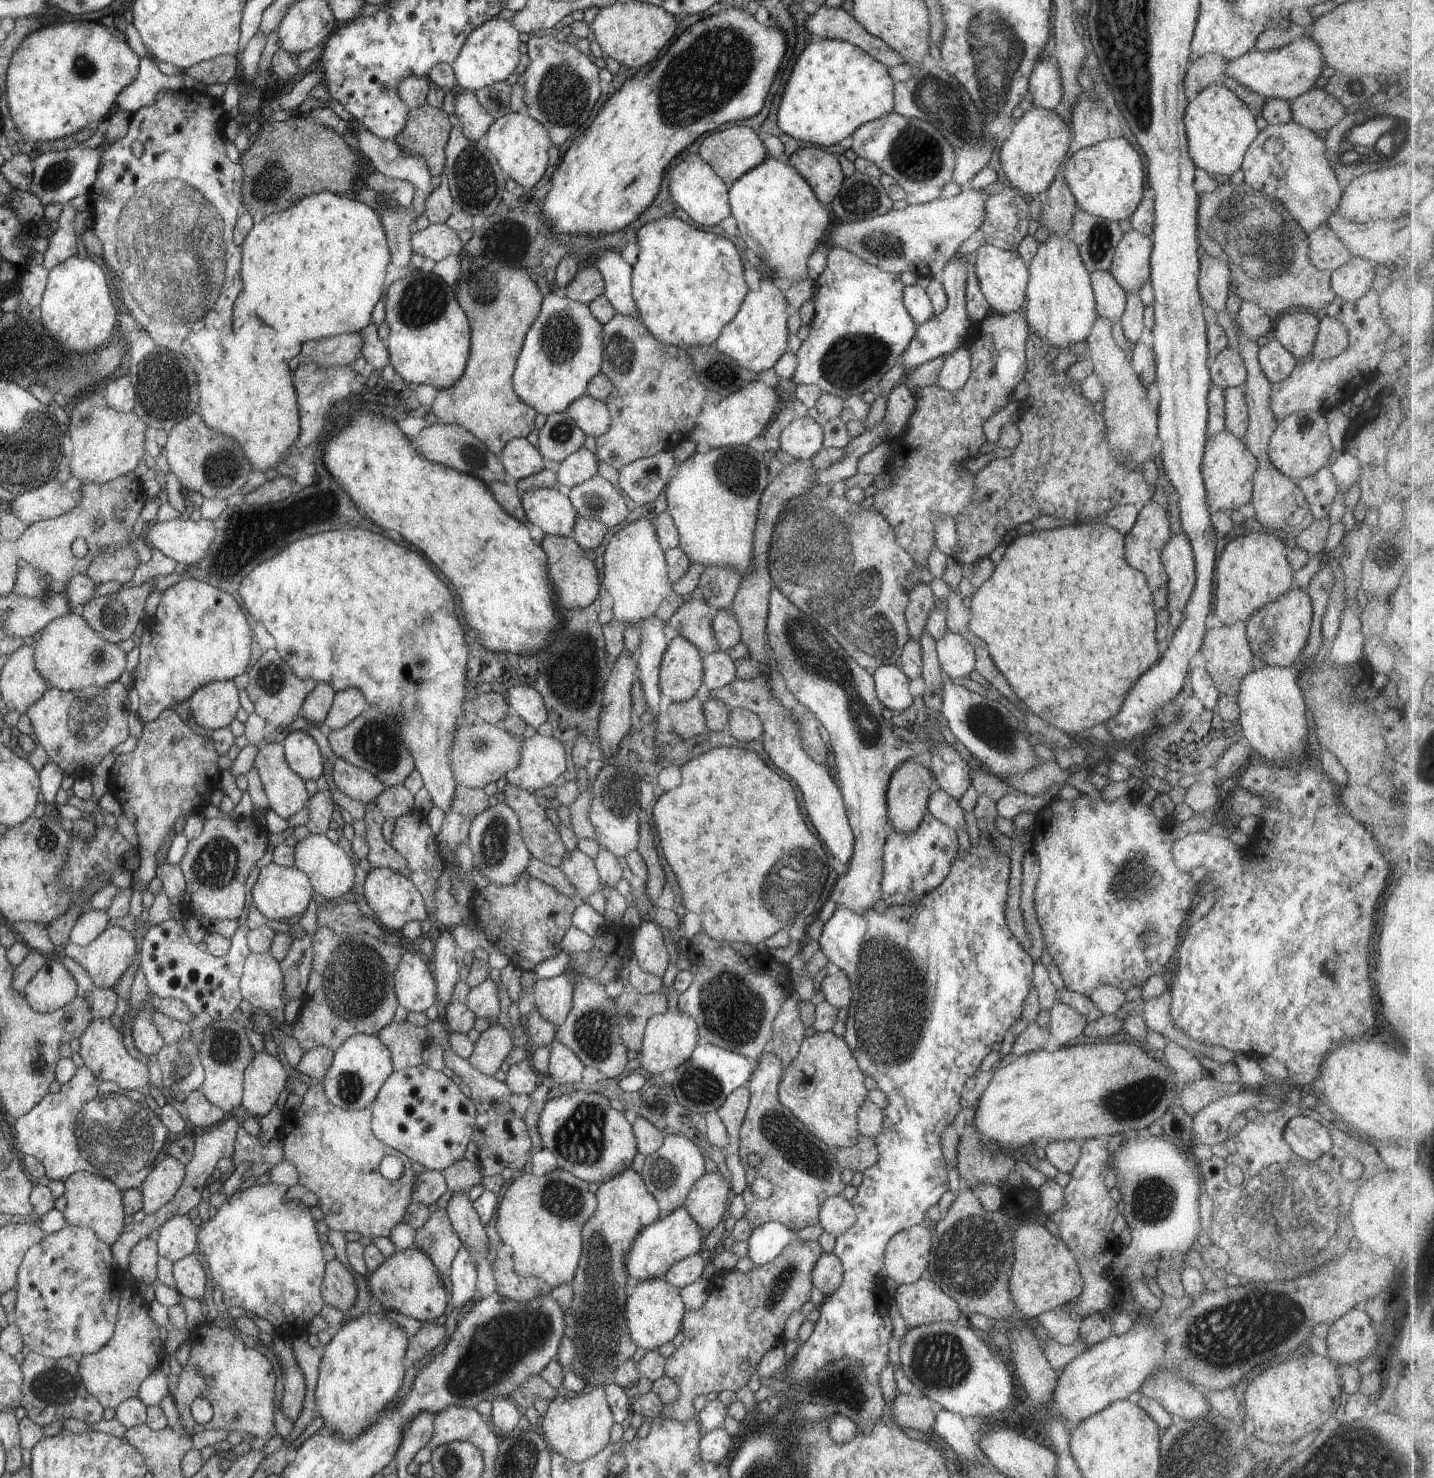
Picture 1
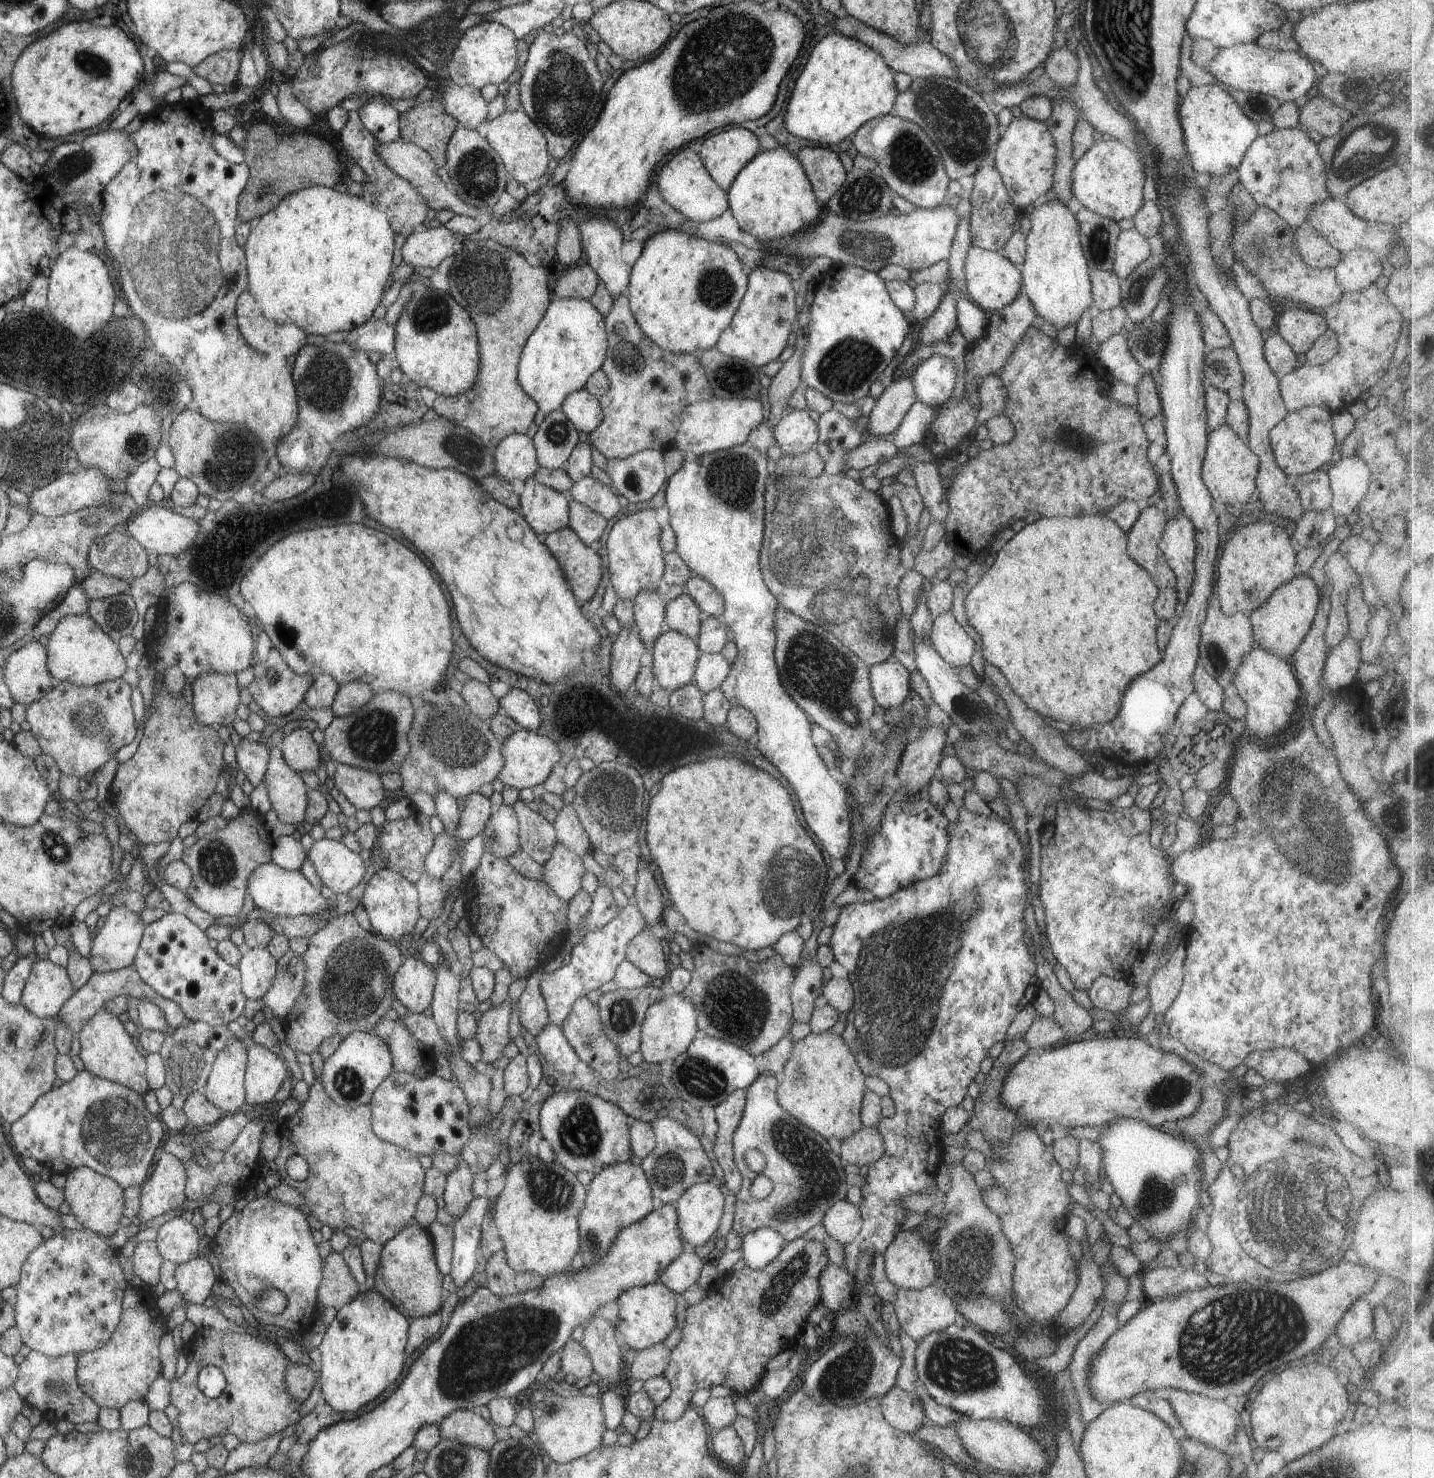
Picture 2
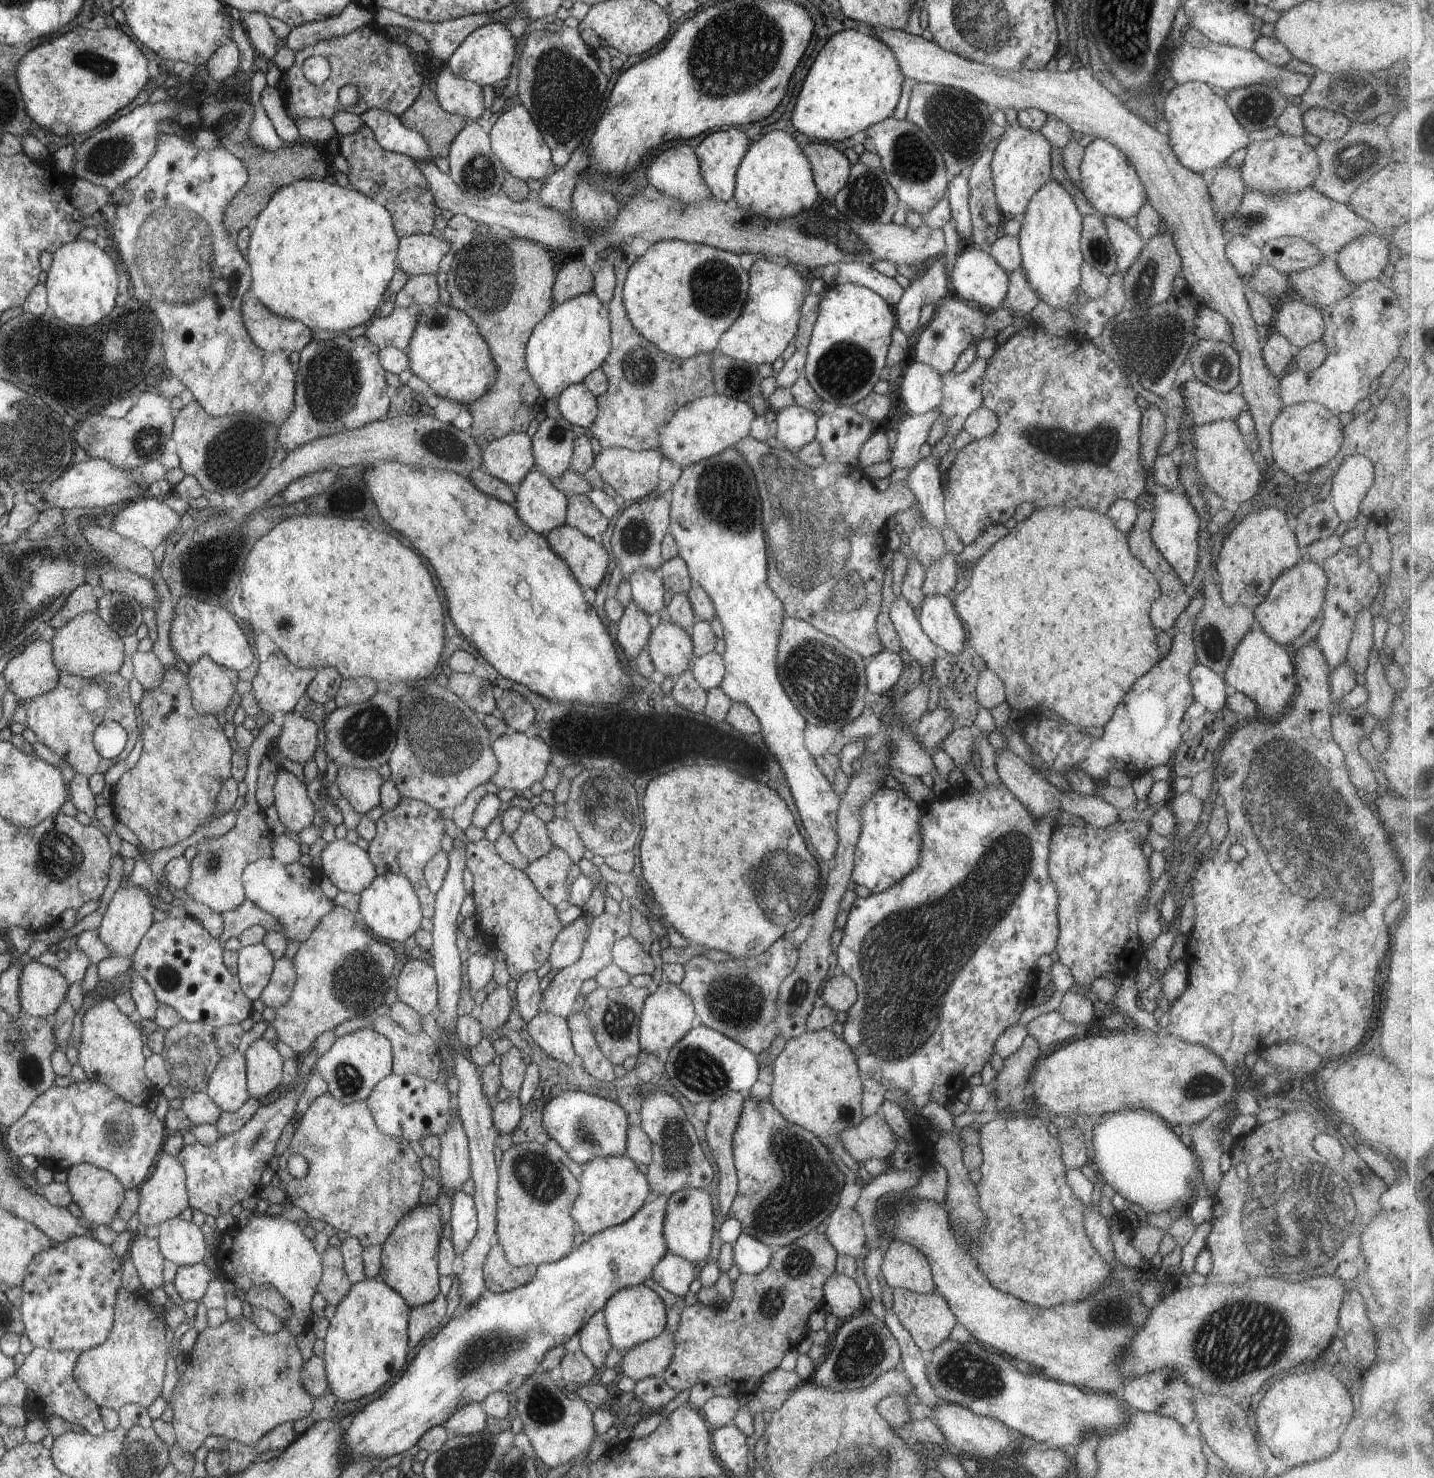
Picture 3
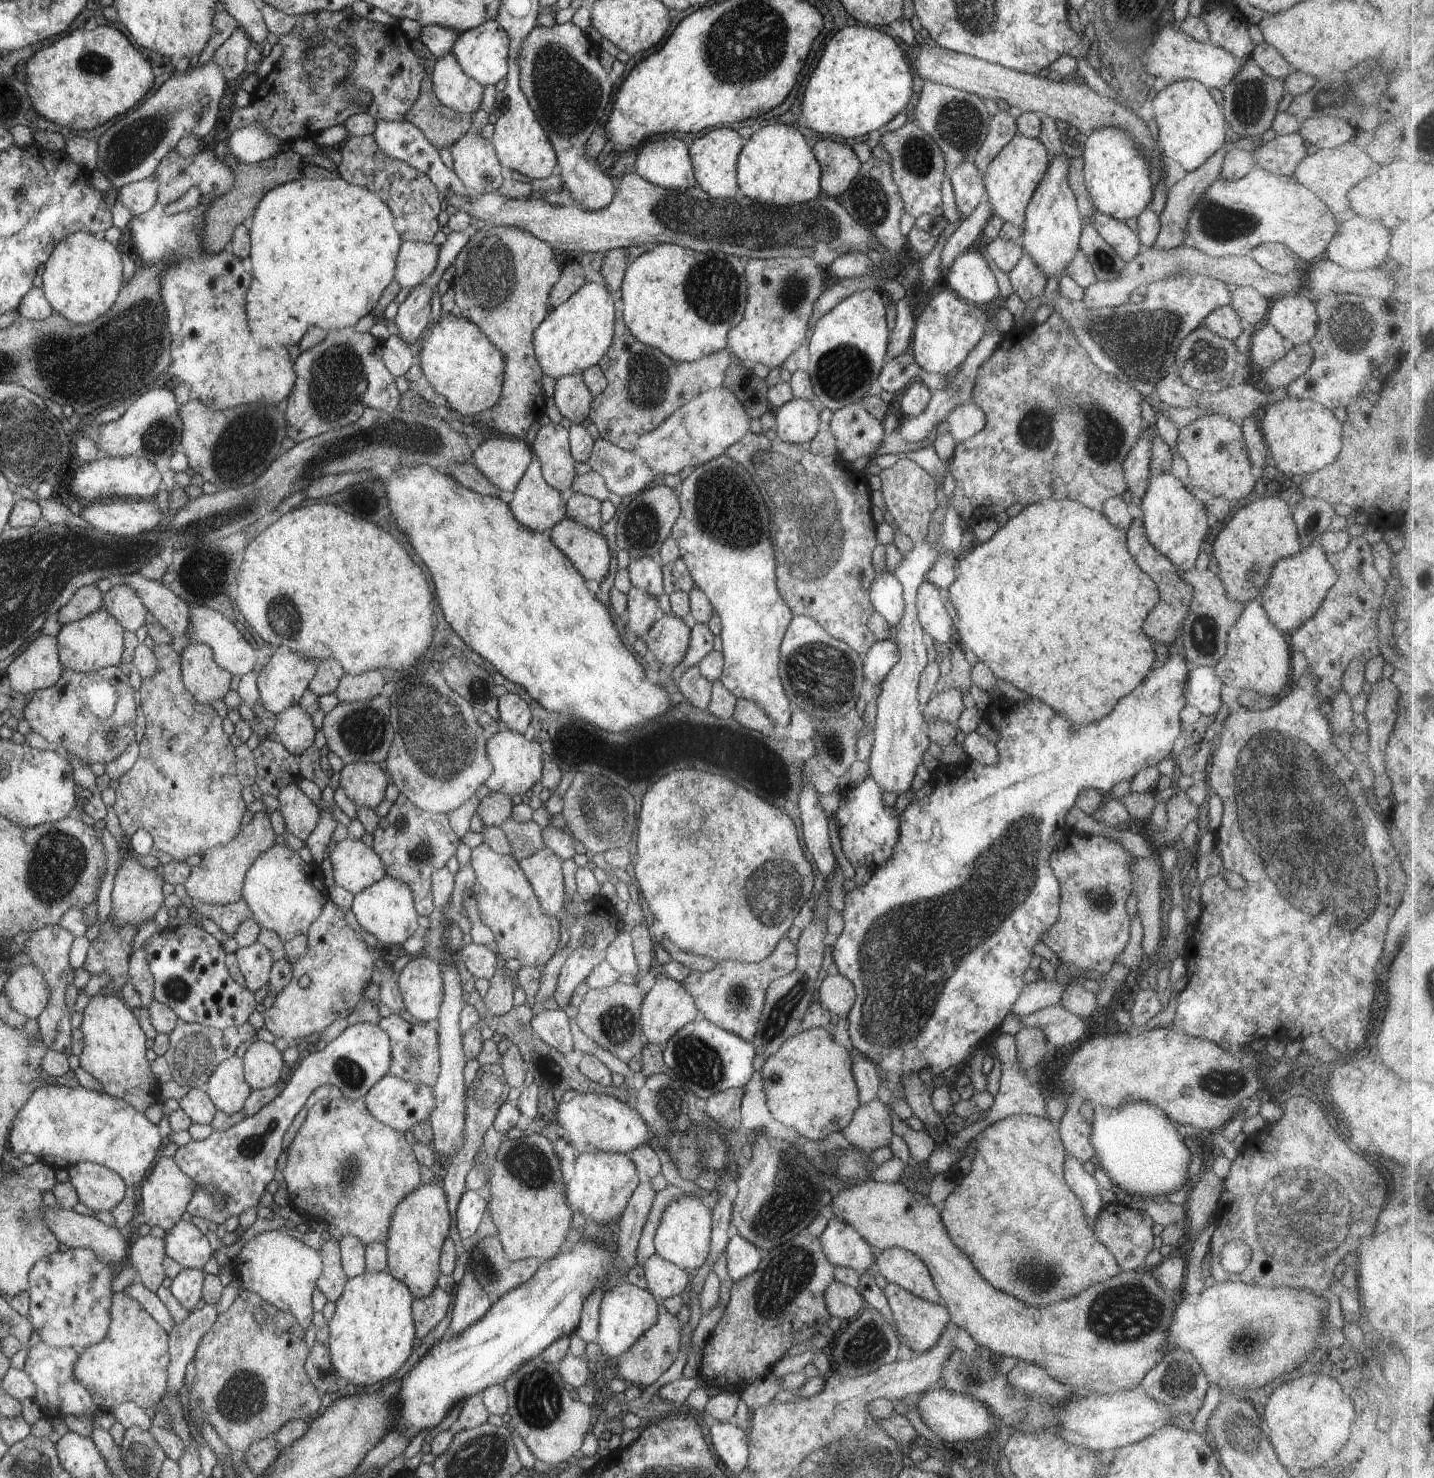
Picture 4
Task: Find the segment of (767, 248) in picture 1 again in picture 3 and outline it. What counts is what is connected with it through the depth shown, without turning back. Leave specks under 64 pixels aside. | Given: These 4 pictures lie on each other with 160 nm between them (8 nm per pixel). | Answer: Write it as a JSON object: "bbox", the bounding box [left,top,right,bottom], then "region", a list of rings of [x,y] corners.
{"bbox":[734,132,821,221],"region":[[[770,132],[752,143],[735,174],[734,198],[740,208],[768,221],[781,221],[812,209],[821,201],[810,161],[786,132]]]}

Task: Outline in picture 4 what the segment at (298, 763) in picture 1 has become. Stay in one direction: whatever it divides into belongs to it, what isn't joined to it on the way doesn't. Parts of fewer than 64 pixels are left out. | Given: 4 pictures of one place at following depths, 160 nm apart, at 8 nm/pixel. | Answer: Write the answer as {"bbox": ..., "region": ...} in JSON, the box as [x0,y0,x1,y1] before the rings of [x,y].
{"bbox":[272,706,316,756],"region":[[[290,706],[276,715],[276,724],[272,730],[274,740],[296,756],[310,748],[316,738],[312,718],[300,706]]]}

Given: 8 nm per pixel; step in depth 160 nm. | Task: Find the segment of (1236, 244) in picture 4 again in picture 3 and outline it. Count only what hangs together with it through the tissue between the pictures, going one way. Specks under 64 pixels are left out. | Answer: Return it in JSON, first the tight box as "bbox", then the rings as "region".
{"bbox":[1220,187,1373,260],"region":[[[1312,187],[1299,193],[1275,195],[1265,195],[1256,189],[1248,190],[1243,196],[1237,215],[1231,219],[1220,219],[1220,224],[1229,244],[1237,234],[1244,235],[1260,248],[1272,239],[1300,237],[1316,246],[1324,259],[1331,260],[1335,259],[1347,244],[1361,236],[1370,235],[1373,231],[1372,223],[1358,216],[1348,204],[1336,202]]]}

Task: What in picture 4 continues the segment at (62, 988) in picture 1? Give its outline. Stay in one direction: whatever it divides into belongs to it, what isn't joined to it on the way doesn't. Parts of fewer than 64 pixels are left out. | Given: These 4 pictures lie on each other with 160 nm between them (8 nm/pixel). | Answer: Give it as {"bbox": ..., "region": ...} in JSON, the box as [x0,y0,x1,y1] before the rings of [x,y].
{"bbox":[3,966,51,1020],"region":[[[36,966],[14,968],[3,990],[12,1008],[27,1019],[37,1020],[50,1004],[51,988]]]}

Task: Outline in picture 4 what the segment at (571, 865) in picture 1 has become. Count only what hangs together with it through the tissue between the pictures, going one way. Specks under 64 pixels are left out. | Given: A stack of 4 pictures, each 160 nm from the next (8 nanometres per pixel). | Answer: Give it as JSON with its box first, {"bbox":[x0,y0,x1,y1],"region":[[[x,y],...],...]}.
{"bbox":[518,848,565,916],"region":[[[542,848],[529,858],[518,860],[546,916],[557,916],[565,905],[565,883],[562,862],[550,848]]]}

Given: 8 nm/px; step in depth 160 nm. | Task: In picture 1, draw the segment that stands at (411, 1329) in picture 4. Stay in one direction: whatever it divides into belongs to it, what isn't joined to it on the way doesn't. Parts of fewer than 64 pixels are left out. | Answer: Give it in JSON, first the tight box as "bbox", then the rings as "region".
{"bbox":[315,1314,410,1441],"region":[[[363,1314],[360,1318],[347,1322],[336,1332],[330,1343],[323,1347],[319,1377],[315,1386],[316,1416],[322,1417],[324,1431],[345,1441],[352,1441],[379,1420],[380,1412],[390,1404],[390,1400],[398,1394],[402,1386],[402,1360],[404,1352],[407,1352],[406,1348],[410,1348],[406,1342],[406,1332],[398,1330],[384,1314]]]}

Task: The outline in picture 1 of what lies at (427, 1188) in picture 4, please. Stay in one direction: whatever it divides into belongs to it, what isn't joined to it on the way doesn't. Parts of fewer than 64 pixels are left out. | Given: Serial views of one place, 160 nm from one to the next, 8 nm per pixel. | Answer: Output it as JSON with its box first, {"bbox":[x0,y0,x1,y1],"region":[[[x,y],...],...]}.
{"bbox":[368,1248,450,1322],"region":[[[410,1248],[395,1252],[378,1269],[369,1273],[368,1288],[384,1310],[394,1311],[417,1321],[435,1322],[443,1319],[450,1294],[444,1290],[438,1267],[424,1251]]]}

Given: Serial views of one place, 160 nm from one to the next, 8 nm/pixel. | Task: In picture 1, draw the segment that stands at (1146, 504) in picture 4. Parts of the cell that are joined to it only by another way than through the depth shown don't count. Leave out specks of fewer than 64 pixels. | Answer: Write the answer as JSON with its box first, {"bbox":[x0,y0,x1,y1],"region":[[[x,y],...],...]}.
{"bbox":[1161,531,1195,630],"region":[[[1181,531],[1170,537],[1161,552],[1167,582],[1167,605],[1170,630],[1184,620],[1184,607],[1188,604],[1195,587],[1195,560],[1189,538]]]}

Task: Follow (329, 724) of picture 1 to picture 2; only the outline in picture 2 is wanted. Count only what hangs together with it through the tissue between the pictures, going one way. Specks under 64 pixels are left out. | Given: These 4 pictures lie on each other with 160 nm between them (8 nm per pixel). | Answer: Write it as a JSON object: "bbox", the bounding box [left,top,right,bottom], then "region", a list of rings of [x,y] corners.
{"bbox":[331,681,372,717],"region":[[[352,681],[345,685],[339,685],[331,709],[335,717],[347,717],[363,708],[371,700],[372,690],[370,685],[360,681]]]}

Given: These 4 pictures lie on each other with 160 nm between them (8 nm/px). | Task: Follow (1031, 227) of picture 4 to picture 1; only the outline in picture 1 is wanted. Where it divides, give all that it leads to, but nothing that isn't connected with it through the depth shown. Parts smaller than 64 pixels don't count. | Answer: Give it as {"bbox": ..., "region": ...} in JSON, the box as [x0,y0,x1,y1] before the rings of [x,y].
{"bbox":[1024,233,1098,350],"region":[[[1050,233],[1049,239],[1040,244],[1036,256],[1027,267],[1029,281],[1024,307],[1030,332],[1058,350],[1086,341],[1098,316],[1091,273],[1085,267],[1072,237]]]}

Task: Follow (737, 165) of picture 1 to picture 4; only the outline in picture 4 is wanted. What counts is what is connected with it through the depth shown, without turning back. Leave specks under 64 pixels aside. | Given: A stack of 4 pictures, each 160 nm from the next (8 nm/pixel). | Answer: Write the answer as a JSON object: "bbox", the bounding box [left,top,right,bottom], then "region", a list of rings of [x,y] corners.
{"bbox":[689,127,747,199],"region":[[[728,127],[716,128],[712,132],[708,132],[706,136],[694,140],[692,146],[689,148],[689,156],[691,164],[694,168],[694,176],[697,185],[701,190],[704,190],[710,199],[734,198],[739,192],[737,184],[737,159],[740,155],[740,150],[747,144],[738,132],[734,132],[734,128]]]}

